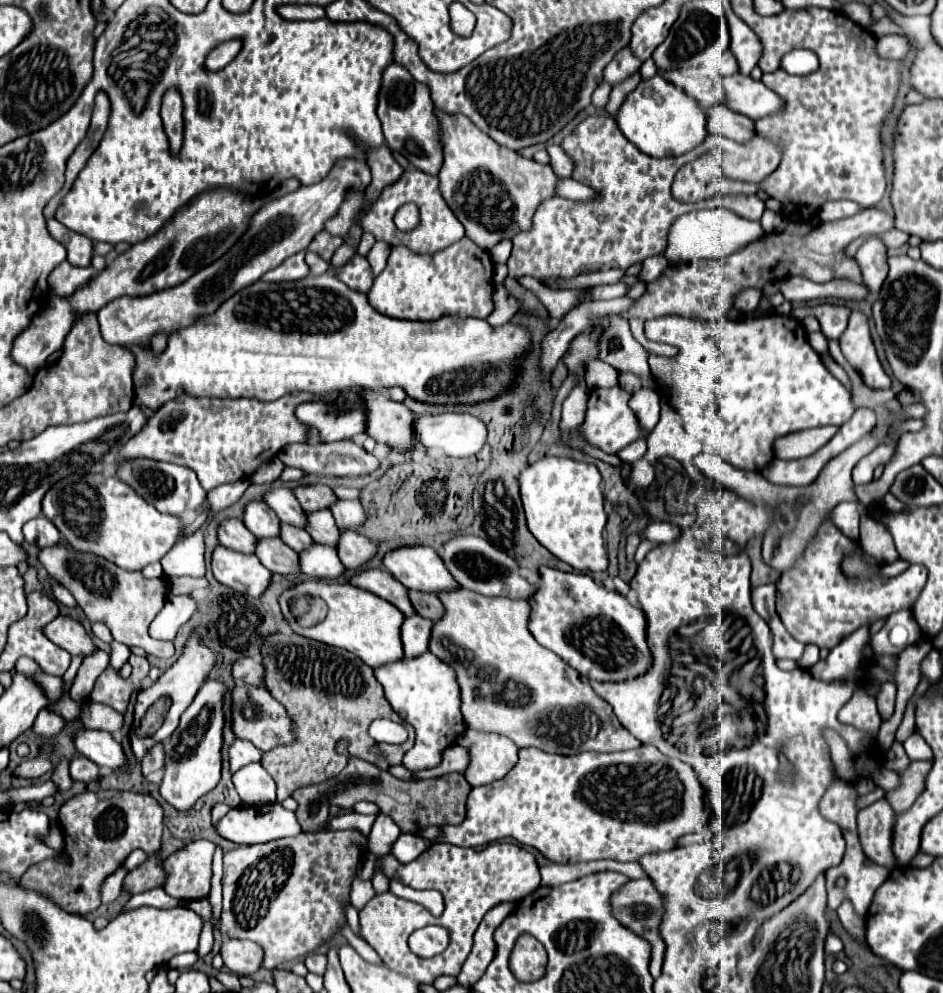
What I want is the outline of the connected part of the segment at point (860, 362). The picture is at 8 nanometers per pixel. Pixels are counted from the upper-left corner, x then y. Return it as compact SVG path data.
M852 311L848 329L840 337L840 347L848 363L862 375L862 379L870 387L890 387L890 377L884 373L878 361L878 355L870 337L868 319L862 313Z

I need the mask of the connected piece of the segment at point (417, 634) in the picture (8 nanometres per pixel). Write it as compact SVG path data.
M420 615L406 617L402 625L402 645L404 645L404 657L414 659L416 655L422 655L428 651L428 639L432 635L432 621L424 619Z

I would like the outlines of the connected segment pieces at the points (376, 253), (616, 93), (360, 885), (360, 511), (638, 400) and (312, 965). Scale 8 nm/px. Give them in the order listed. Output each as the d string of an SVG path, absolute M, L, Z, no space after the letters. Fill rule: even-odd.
M376 241L376 245L366 255L366 259L368 259L370 267L372 267L372 275L374 277L378 277L384 271L386 261L388 261L388 255L390 255L390 245L386 245L382 241Z
M634 73L626 81L622 81L622 83L618 83L618 85L612 87L612 93L610 93L609 101L605 107L609 115L614 116L617 113L626 96L638 87L638 83L640 83L640 75Z
M354 879L352 883L352 891L350 891L350 903L352 907L356 907L358 911L376 895L374 887L370 881L362 881L362 879Z
M340 499L336 505L332 505L332 515L336 519L336 525L344 531L348 531L348 529L358 531L366 521L366 511L358 501Z
M640 389L632 395L628 405L636 413L640 425L644 429L652 431L654 425L658 423L658 415L660 415L660 395L652 389Z
M310 953L306 959L304 959L306 967L310 973L316 973L316 975L324 975L326 971L326 965L328 965L328 959L326 955L320 955L320 953Z

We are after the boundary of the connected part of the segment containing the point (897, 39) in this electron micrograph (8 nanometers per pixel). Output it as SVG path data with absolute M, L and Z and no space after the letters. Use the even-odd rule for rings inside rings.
M904 35L880 37L876 51L880 57L886 57L886 59L902 59L904 55L910 53L910 39L906 39Z

